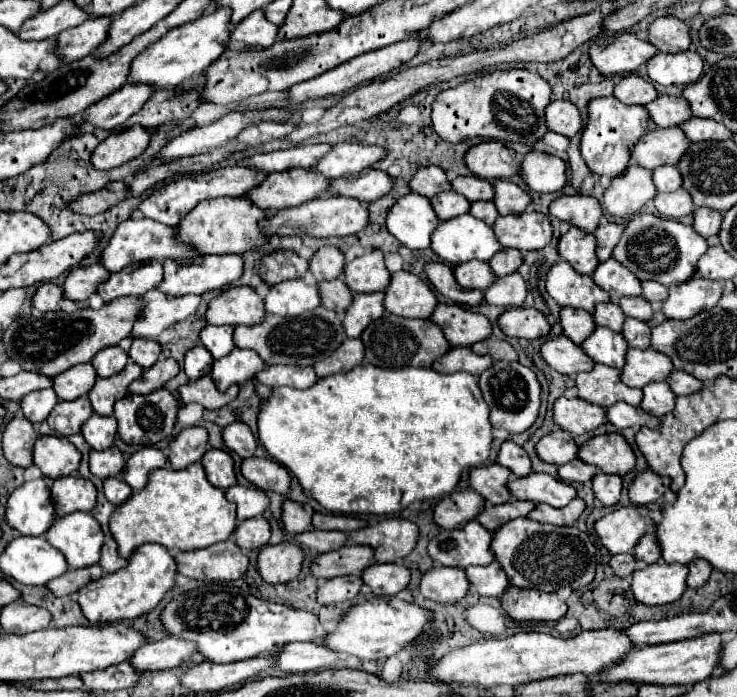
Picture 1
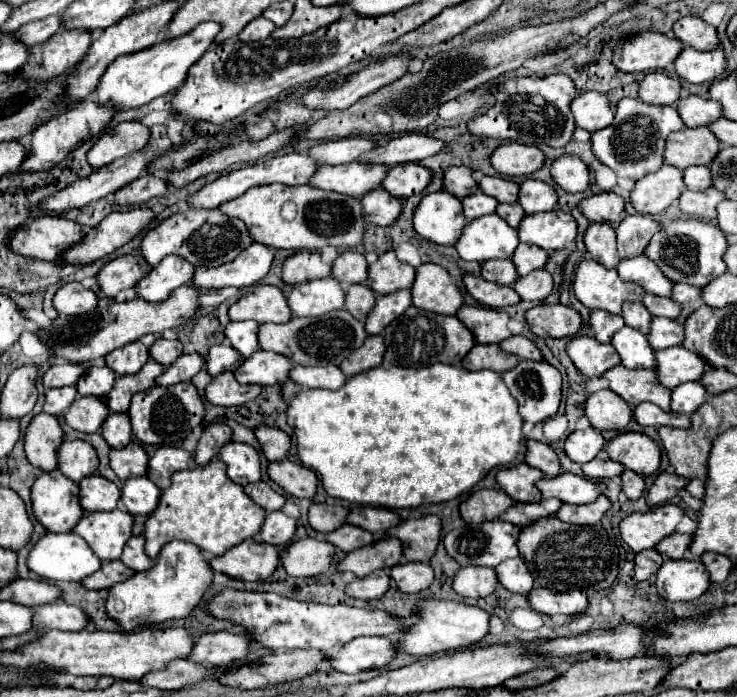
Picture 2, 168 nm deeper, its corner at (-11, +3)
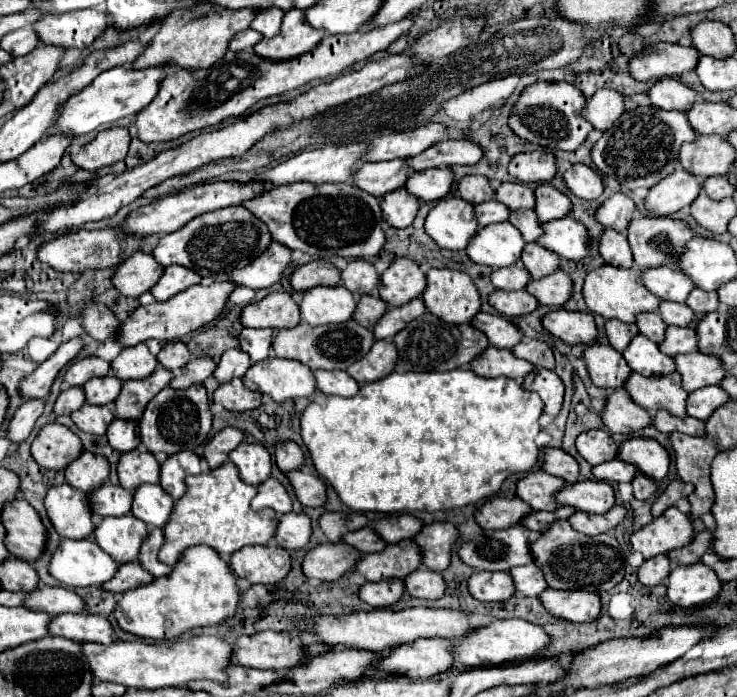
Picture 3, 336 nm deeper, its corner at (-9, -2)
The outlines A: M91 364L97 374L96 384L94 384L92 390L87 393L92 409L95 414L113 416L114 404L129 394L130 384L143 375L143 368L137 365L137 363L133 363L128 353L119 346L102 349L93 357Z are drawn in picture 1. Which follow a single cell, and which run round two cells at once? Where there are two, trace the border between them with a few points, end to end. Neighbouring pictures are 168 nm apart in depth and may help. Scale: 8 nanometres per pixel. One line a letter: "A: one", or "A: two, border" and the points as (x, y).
A: two, border (129, 359), (126, 365), (114, 374), (107, 377), (97, 377)

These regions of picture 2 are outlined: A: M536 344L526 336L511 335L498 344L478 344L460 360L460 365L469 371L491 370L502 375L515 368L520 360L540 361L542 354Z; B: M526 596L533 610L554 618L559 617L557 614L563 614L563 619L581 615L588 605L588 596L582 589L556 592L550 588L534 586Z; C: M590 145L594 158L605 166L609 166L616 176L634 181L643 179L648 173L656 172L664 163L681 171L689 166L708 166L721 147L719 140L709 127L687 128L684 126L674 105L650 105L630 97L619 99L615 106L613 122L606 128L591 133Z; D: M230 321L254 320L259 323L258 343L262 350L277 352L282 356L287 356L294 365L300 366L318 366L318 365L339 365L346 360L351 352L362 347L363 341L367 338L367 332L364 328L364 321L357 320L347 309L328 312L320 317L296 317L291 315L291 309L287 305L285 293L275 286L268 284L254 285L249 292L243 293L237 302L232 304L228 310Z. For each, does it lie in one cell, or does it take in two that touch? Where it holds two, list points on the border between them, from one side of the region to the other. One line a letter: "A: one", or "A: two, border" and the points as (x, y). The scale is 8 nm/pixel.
A: two, border (498, 344), (505, 351), (514, 353), (520, 359)
B: one
C: two, border (686, 127), (673, 131), (667, 137), (665, 146), (661, 150), (664, 162)
D: two, border (292, 316), (286, 321), (266, 322), (260, 325)

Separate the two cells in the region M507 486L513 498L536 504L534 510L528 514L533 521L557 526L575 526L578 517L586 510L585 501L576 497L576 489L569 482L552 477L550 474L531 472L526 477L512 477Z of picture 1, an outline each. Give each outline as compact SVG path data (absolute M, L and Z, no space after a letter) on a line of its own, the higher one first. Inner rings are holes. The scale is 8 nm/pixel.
M531 472L526 477L512 477L507 486L513 498L557 508L565 507L577 496L576 489L569 482L546 473Z
M576 497L565 507L552 507L546 503L538 503L534 510L528 514L533 521L539 521L543 524L557 526L575 526L578 517L586 510L586 503L583 499Z

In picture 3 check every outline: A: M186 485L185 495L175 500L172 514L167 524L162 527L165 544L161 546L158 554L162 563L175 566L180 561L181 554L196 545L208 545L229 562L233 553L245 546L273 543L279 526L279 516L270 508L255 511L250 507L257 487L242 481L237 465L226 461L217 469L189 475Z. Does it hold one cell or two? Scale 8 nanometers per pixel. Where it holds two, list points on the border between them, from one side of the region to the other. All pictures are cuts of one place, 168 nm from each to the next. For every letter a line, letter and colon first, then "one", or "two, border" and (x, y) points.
A: one

